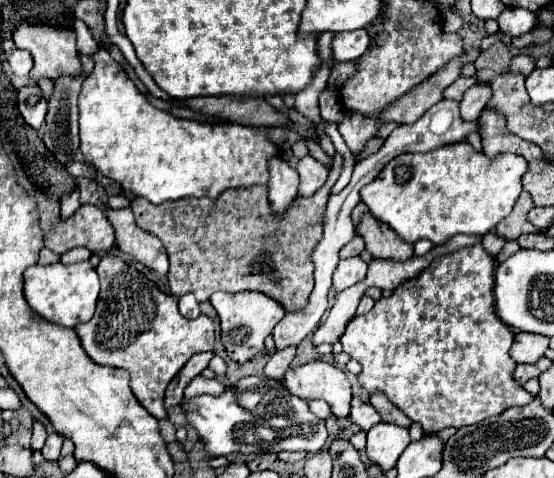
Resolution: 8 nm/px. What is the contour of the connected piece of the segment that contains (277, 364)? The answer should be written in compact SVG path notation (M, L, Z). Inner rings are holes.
M295 346L285 348L285 350L277 350L277 352L269 358L269 362L267 362L267 366L265 366L265 376L275 378L275 380L283 380L283 374L285 374L289 362L291 362L293 356L295 356L295 350L297 350Z

